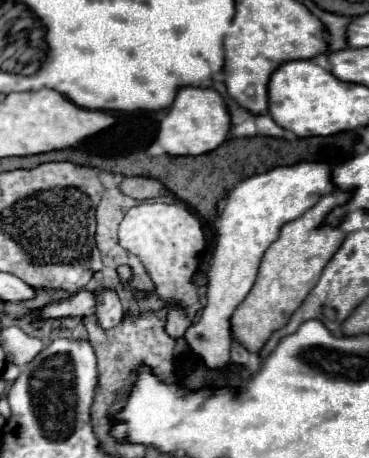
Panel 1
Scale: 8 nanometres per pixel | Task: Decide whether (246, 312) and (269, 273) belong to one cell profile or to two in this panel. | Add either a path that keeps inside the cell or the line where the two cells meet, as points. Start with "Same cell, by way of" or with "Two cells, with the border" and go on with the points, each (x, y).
Same cell, by way of (263, 295)

